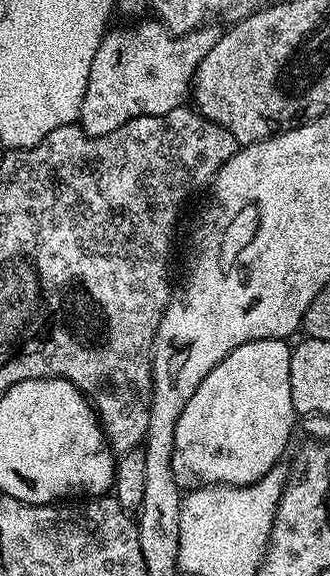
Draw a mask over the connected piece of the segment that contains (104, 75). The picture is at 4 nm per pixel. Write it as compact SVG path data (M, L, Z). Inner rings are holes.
M140 18L136 27L127 27L124 31L108 30L99 43L97 53L91 62L89 81L85 89L83 104L79 110L78 126L85 134L96 139L105 133L113 133L121 125L142 115L164 115L177 109L188 96L189 88L194 80L195 71L201 65L205 53L213 49L219 39L220 32L214 31L214 26L208 25L197 31L190 31L188 35L174 36L158 18Z

